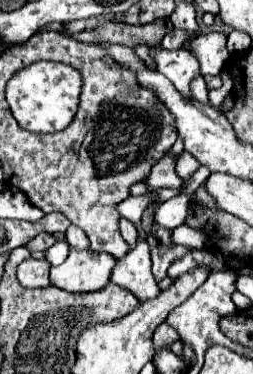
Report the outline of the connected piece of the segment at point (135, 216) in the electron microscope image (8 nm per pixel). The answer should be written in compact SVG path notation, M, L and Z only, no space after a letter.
M129 197L129 199L125 199L125 201L121 201L121 203L117 205L117 211L121 213L121 217L129 219L137 228L139 236L144 240L146 240L146 233L142 226L141 217L143 211L145 211L149 205L151 205L151 199L149 199L149 197L147 197L147 199L145 199L145 197Z

